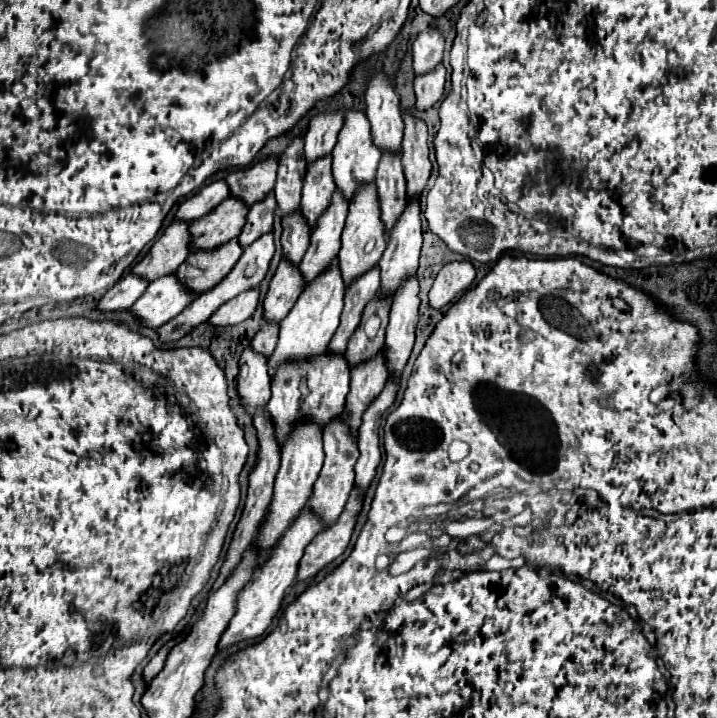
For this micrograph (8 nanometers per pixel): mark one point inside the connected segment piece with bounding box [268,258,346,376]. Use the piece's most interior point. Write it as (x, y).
(306, 331)

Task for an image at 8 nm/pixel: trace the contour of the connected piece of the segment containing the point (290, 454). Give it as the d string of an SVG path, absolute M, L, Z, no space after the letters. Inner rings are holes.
M298 420L294 424L294 430L288 432L284 446L282 446L282 464L280 464L280 470L276 474L274 498L270 502L266 522L258 534L258 546L262 548L262 552L266 552L278 540L278 536L286 530L286 526L304 508L304 504L312 492L312 486L322 470L322 462L324 462L322 426L318 422L312 422L312 420Z

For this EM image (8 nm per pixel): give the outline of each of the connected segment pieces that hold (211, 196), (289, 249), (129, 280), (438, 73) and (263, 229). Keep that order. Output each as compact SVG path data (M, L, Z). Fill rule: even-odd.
M224 180L210 182L210 184L202 186L196 194L192 194L190 198L186 198L180 204L180 208L176 212L176 218L186 220L186 222L192 222L198 216L208 214L212 208L216 208L228 196L230 196L230 192L226 192L226 182Z
M294 212L294 216L282 216L282 248L284 256L298 264L310 244L310 228L302 224L302 212Z
M130 272L114 288L110 288L106 292L106 296L98 302L96 308L104 310L104 312L116 312L116 310L130 308L134 304L134 300L138 300L138 296L142 296L142 292L148 284L150 284L148 280L142 280L142 276L134 276Z
M438 64L438 68L434 68L434 72L426 72L422 76L416 76L416 80L414 80L416 108L426 110L434 102L438 102L442 96L442 90L444 90L444 82L446 82L444 64Z
M270 192L270 196L266 196L266 200L260 200L258 204L250 206L250 212L246 216L246 224L238 236L242 246L250 246L256 238L260 238L262 234L272 230L276 206L278 206L278 202L274 200L274 192Z

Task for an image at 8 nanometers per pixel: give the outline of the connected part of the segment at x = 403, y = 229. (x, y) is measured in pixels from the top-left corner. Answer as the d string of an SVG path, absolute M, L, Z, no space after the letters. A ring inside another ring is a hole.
M406 196L406 206L398 224L388 234L388 246L378 262L382 270L382 294L394 294L402 280L412 276L418 268L418 256L422 246L422 222L420 204L416 196Z

